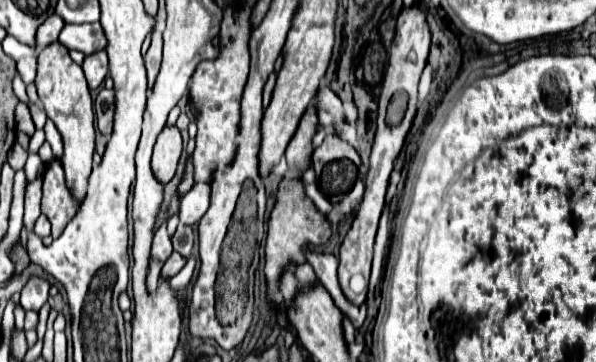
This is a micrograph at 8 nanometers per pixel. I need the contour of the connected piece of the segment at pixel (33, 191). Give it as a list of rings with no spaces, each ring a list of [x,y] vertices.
[[[40,177],[34,179],[32,183],[28,183],[26,187],[26,213],[24,213],[24,229],[26,233],[34,231],[36,219],[40,217]]]

